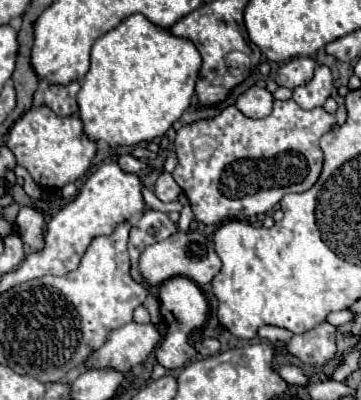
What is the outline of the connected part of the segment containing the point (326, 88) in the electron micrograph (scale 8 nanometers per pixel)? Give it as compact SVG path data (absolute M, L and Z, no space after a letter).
M319 66L315 70L315 76L309 84L295 88L293 90L293 100L303 108L303 110L311 110L317 106L323 106L325 100L331 96L333 90L333 78L331 78L331 70L327 66Z

